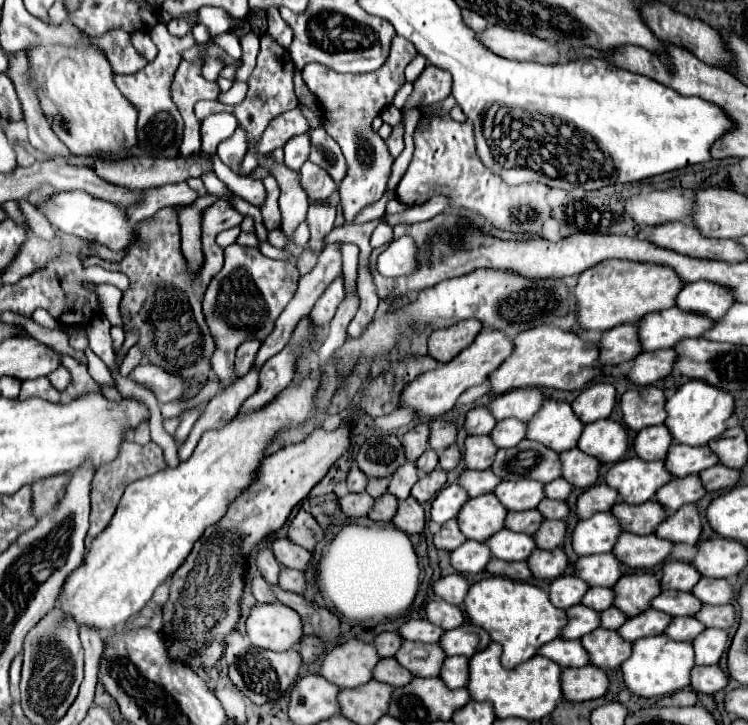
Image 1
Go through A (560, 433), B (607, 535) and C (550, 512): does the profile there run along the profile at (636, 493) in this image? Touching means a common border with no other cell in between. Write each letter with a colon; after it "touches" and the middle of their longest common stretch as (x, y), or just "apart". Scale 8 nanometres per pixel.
A: apart
B: apart
C: apart

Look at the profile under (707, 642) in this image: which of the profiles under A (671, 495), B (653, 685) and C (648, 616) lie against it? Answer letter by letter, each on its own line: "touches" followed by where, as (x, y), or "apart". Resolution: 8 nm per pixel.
A: apart
B: touches (693, 653)
C: apart

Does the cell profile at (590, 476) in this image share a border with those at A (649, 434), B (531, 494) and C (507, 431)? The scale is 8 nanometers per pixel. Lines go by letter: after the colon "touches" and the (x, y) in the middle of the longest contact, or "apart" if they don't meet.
A: apart
B: apart
C: apart

